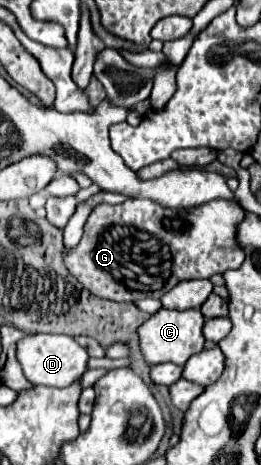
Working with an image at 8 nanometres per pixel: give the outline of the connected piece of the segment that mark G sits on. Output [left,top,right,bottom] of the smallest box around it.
[63,198,245,302]

